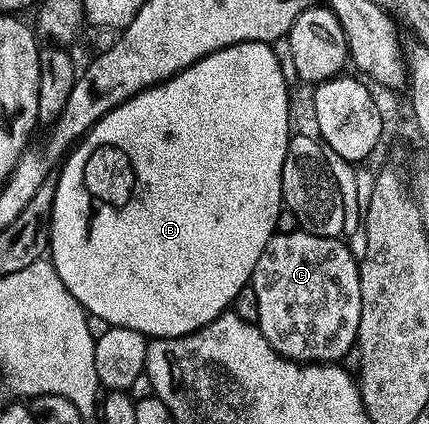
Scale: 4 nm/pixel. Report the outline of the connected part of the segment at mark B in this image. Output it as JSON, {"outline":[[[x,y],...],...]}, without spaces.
{"outline":[[[244,41],[241,44],[229,45],[227,48],[217,49],[215,52],[209,53],[203,60],[199,60],[196,64],[181,70],[180,73],[174,74],[173,77],[158,84],[154,89],[143,89],[136,96],[129,99],[130,102],[125,107],[125,125],[115,121],[111,122],[110,125],[103,125],[104,123],[96,124],[93,129],[93,134],[95,133],[93,143],[85,143],[86,141],[83,141],[76,146],[76,149],[78,148],[77,156],[64,163],[55,187],[53,211],[51,219],[49,218],[49,257],[55,268],[59,271],[59,279],[63,279],[64,286],[71,291],[71,295],[75,296],[76,301],[84,306],[90,316],[101,318],[110,325],[131,327],[132,330],[137,330],[151,339],[160,339],[162,337],[181,337],[183,334],[193,333],[199,327],[213,322],[219,314],[226,312],[230,308],[242,287],[250,284],[255,265],[257,265],[257,261],[259,261],[259,257],[263,253],[268,241],[276,232],[279,213],[283,211],[282,167],[286,159],[286,151],[289,149],[289,139],[291,136],[291,128],[289,129],[289,95],[285,82],[287,82],[287,77],[280,69],[276,55],[274,55],[274,51],[268,42]]]}

